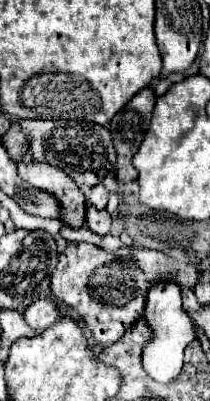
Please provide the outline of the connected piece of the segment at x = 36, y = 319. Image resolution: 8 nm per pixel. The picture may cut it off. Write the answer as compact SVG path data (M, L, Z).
M39 299L23 311L23 317L29 323L29 327L39 333L39 331L51 327L57 321L59 311L57 311L57 305L51 299Z

